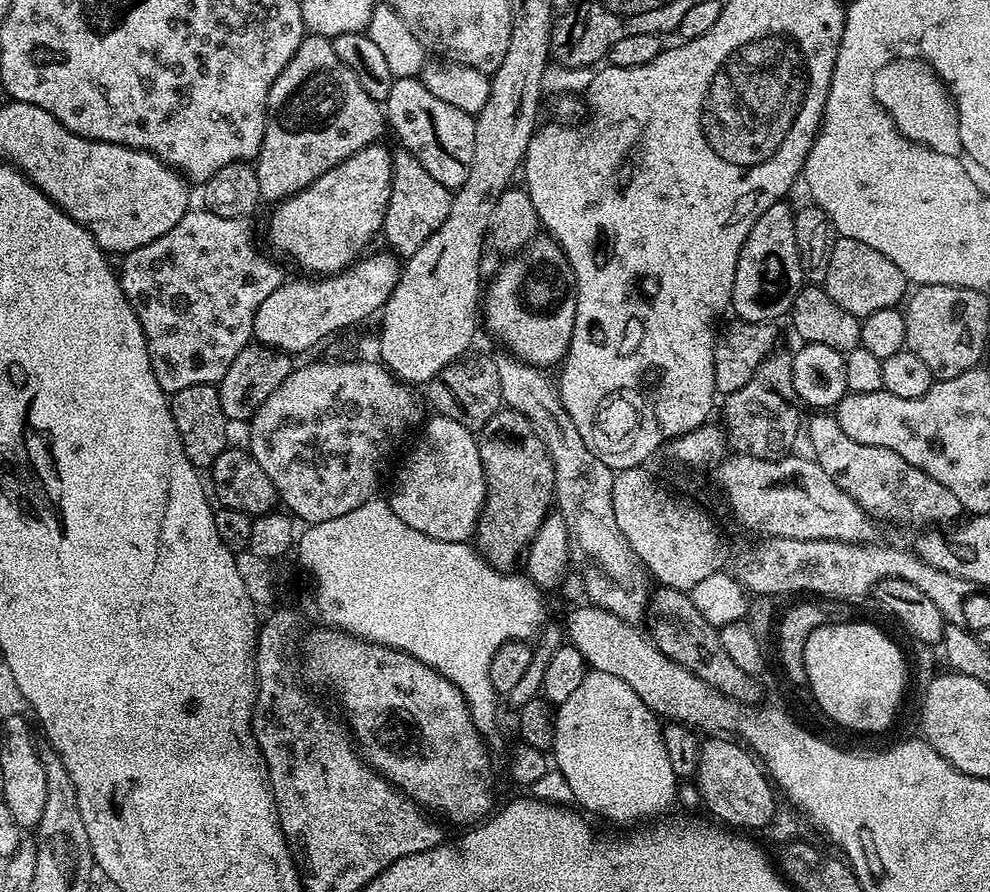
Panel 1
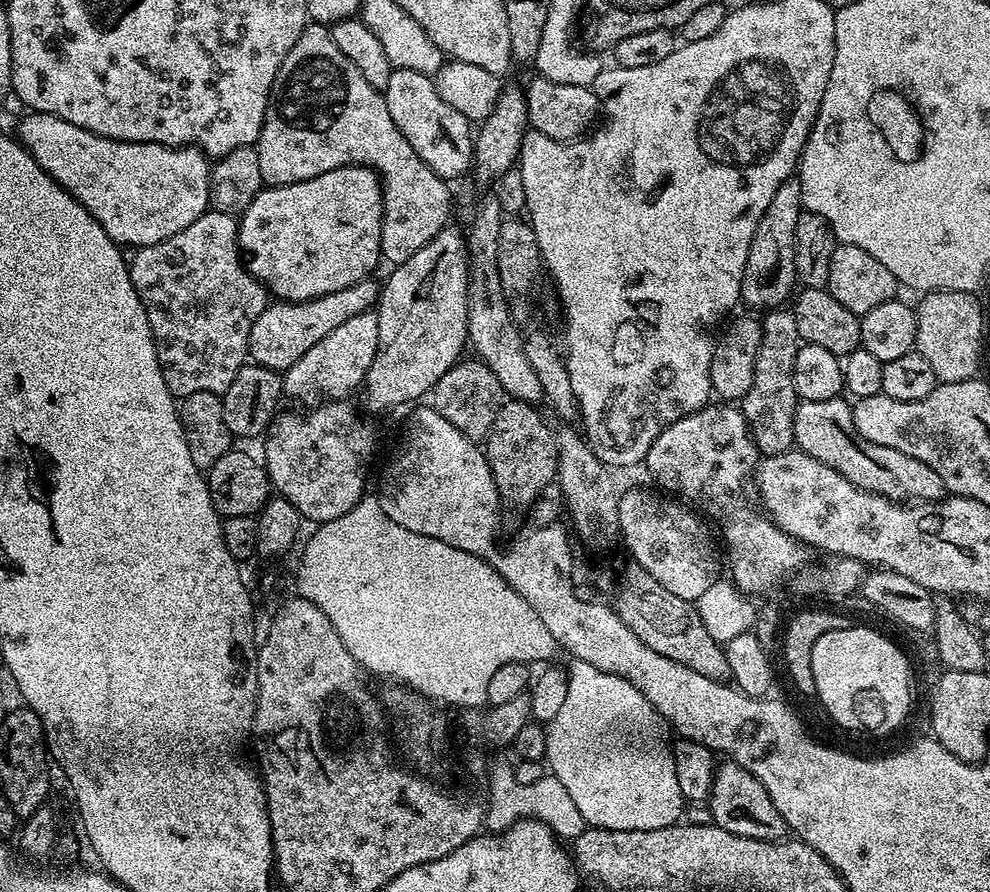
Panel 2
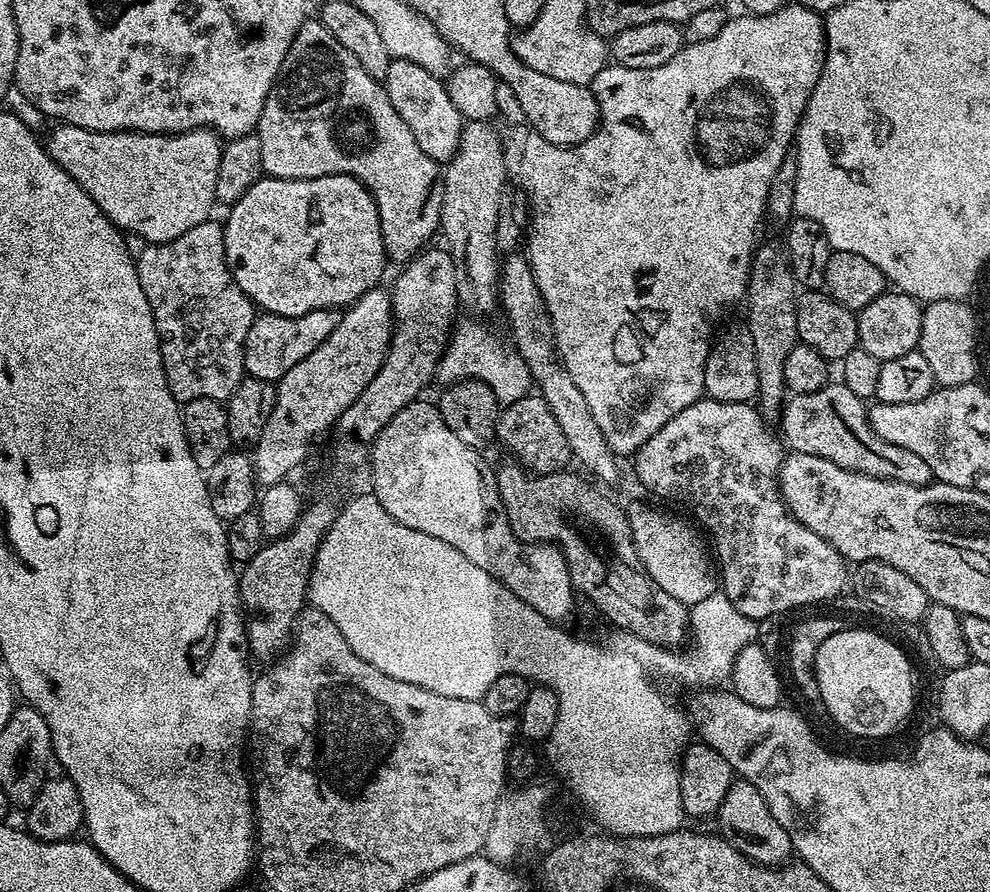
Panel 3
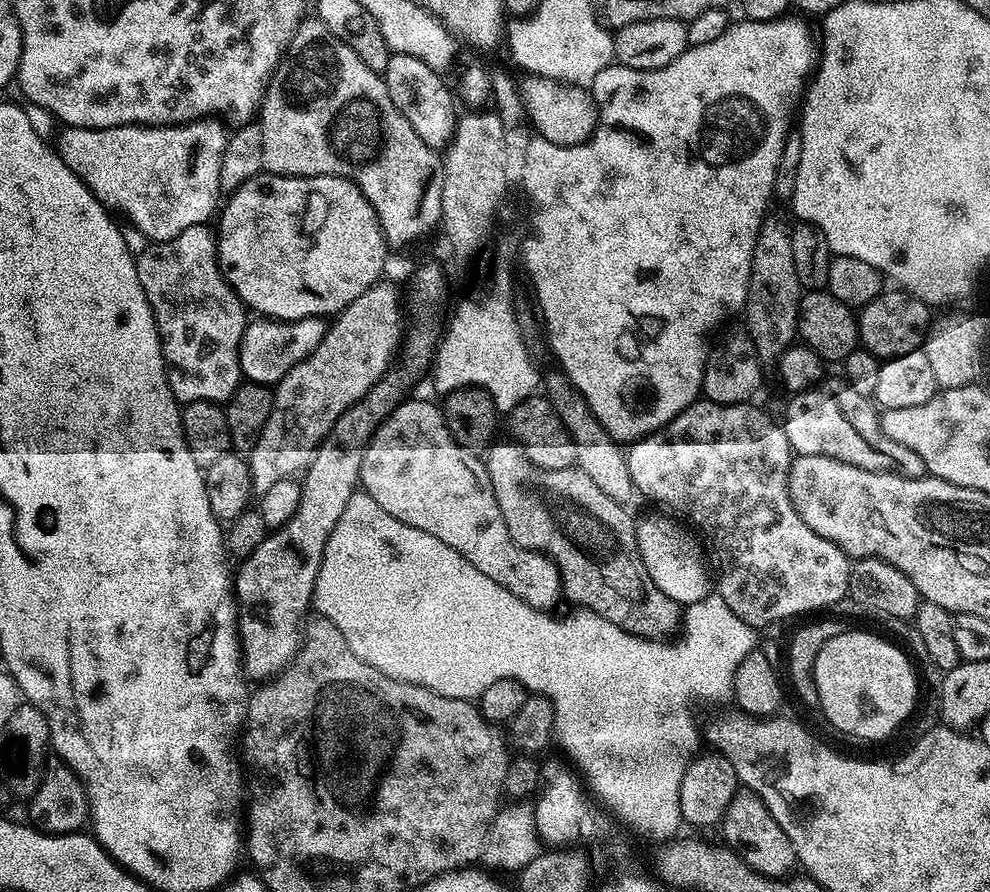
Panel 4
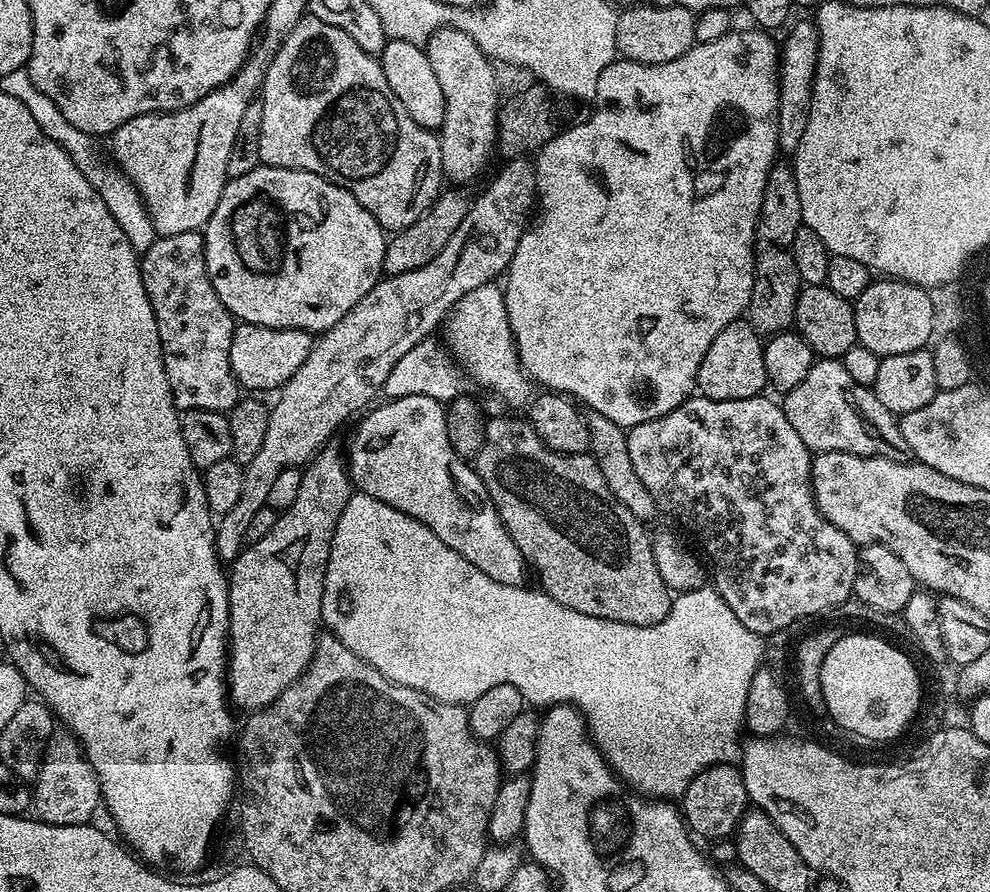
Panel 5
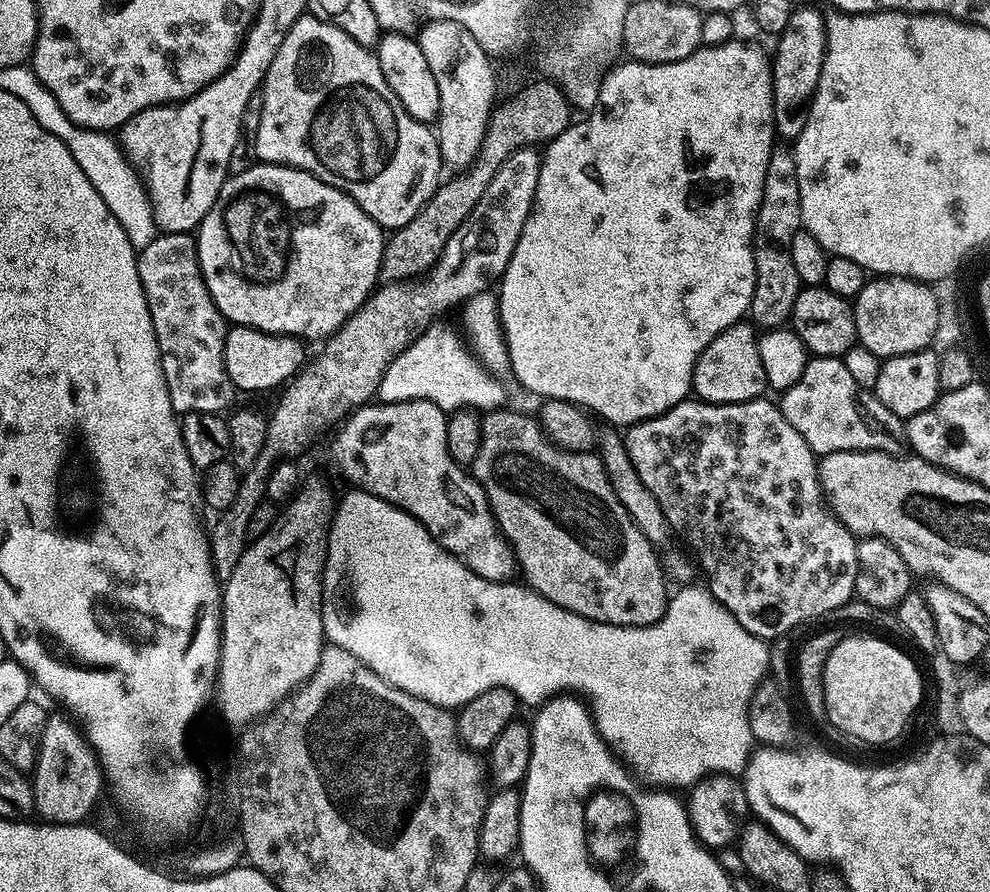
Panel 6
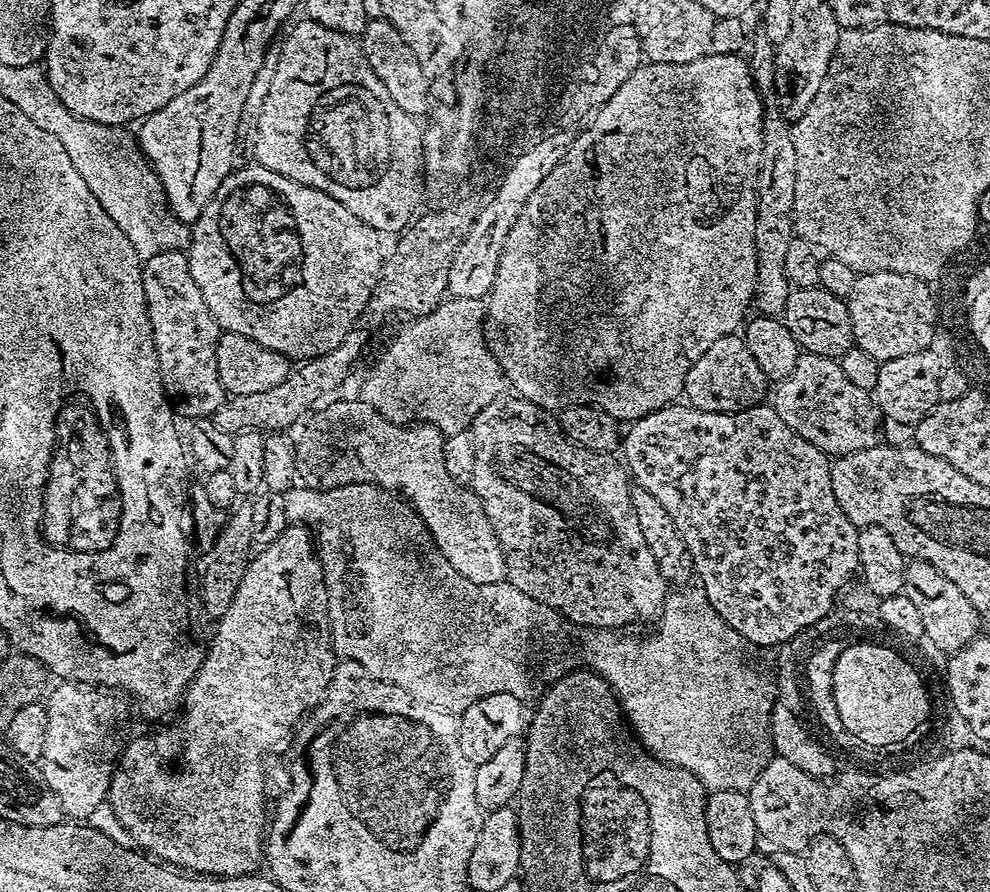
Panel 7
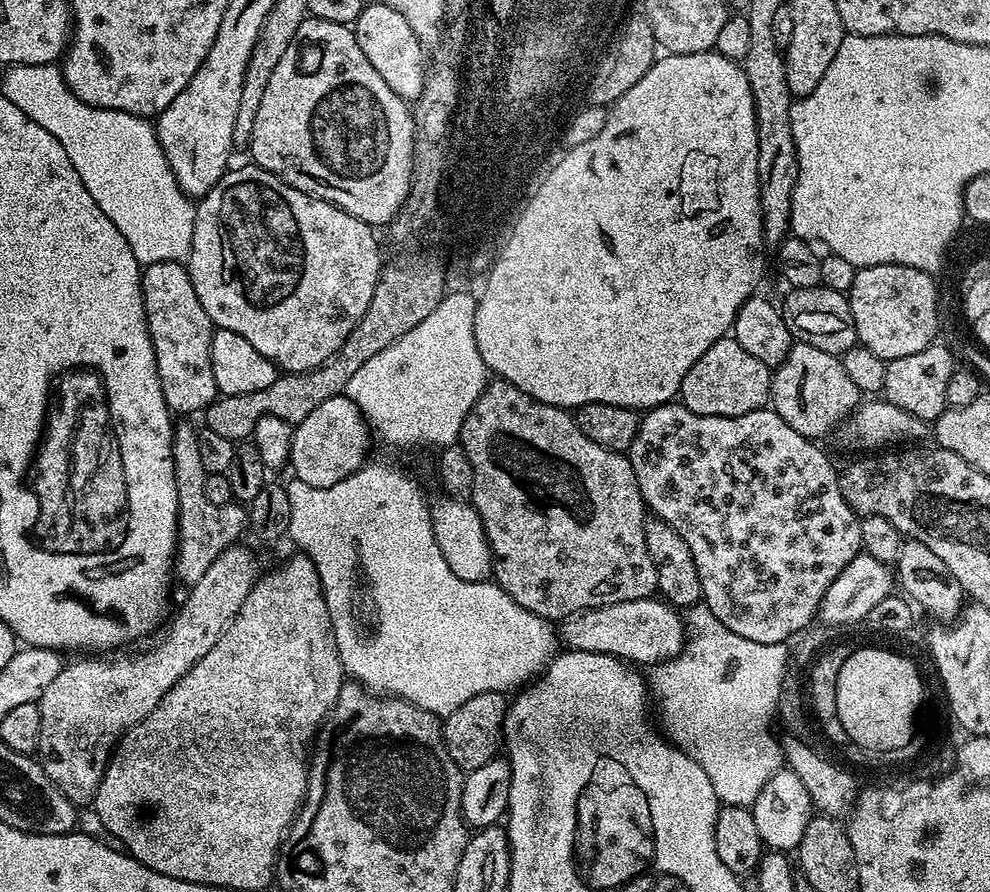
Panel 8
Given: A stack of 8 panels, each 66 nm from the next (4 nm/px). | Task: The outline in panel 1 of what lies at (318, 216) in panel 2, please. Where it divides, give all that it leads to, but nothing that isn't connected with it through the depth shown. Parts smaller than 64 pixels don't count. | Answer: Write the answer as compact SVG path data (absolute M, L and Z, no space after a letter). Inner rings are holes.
M377 142L358 150L338 166L326 170L322 178L310 182L310 186L306 186L298 194L287 196L273 207L276 209L268 220L268 240L278 255L293 260L304 271L301 273L319 278L344 272L365 255L364 247L376 235L381 235L391 196L393 157L393 153L387 152L382 145L383 143Z

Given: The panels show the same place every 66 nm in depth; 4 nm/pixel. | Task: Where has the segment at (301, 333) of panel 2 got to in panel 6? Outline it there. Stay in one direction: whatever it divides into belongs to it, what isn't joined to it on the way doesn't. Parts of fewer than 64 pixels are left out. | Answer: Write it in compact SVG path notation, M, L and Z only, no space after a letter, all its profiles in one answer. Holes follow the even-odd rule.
M229 327L224 339L224 361L233 389L268 392L271 388L287 385L305 367L303 347L305 345L295 337L273 336L269 332L259 332L257 328Z

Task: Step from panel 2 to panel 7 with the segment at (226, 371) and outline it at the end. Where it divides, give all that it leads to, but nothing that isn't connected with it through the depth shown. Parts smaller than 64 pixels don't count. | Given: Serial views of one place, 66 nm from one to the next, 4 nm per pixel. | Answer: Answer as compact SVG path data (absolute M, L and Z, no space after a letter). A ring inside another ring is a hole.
M166 250L162 254L149 256L143 261L140 273L142 290L146 294L150 330L154 334L154 350L158 350L158 366L168 401L172 403L177 417L188 416L189 421L212 418L226 399L222 378L218 378L218 342L222 329L214 314L210 314L210 306L206 306L202 290L198 290L194 277L190 275L187 251Z

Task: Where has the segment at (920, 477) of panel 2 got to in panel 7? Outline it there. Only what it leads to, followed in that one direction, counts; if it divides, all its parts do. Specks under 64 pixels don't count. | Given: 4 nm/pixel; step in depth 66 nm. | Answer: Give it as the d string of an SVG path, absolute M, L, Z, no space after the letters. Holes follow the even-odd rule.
M801 351L794 371L771 389L770 406L802 438L806 438L818 450L829 457L845 456L858 450L866 450L881 443L881 410L874 410L870 401L872 392L854 386L846 374L842 374L839 359Z

